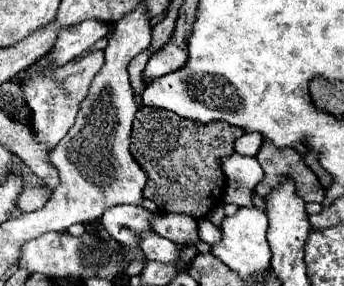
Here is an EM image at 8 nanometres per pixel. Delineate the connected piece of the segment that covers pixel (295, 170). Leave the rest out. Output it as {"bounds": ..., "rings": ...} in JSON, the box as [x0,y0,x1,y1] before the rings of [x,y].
{"bounds":[254,141,324,203],"rings":[[[264,141],[256,159],[264,169],[264,179],[254,187],[254,193],[258,197],[264,199],[284,179],[292,179],[296,185],[296,195],[300,199],[304,199],[306,203],[310,201],[322,203],[324,189],[298,151],[288,149],[288,147],[278,149],[270,141]]]}

